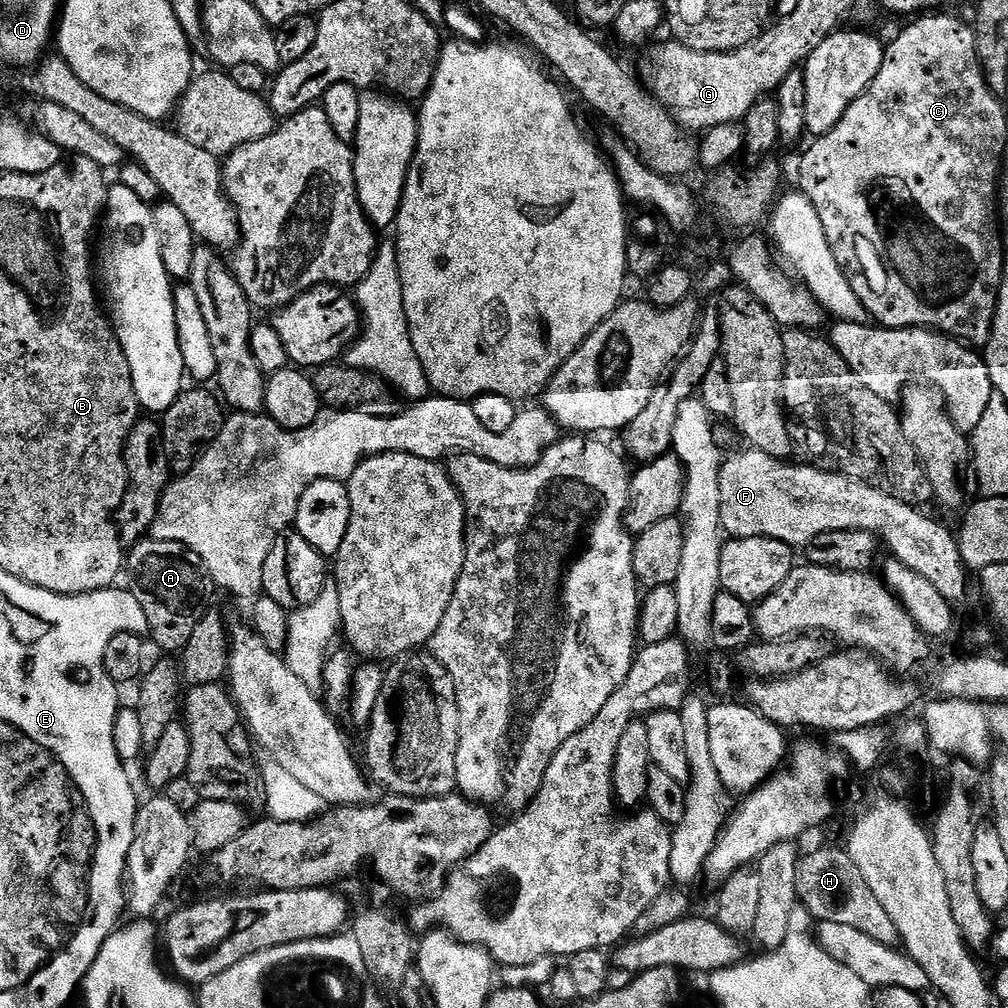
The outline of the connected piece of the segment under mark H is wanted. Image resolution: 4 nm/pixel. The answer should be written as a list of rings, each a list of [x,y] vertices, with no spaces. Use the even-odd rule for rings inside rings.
[[[843,847],[820,848],[803,857],[798,866],[796,882],[796,899],[816,922],[839,922],[841,926],[854,926],[854,930],[862,930],[862,934],[870,934],[874,942],[882,942],[891,948],[901,943],[898,926],[886,914],[882,902],[870,890],[866,878],[862,878],[862,870],[854,866],[854,858]]]

